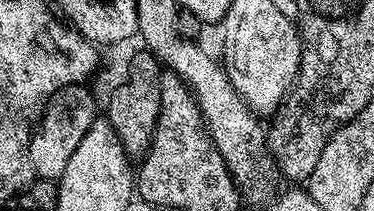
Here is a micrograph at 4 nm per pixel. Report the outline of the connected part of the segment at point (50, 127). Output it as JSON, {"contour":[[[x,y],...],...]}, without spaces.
{"contour":[[[84,84],[67,86],[46,104],[44,114],[32,131],[32,139],[28,145],[28,159],[36,178],[59,180],[62,172],[66,172],[66,163],[70,156],[74,156],[74,148],[78,148],[82,136],[86,136],[90,124],[97,121],[96,102],[88,88]]]}

